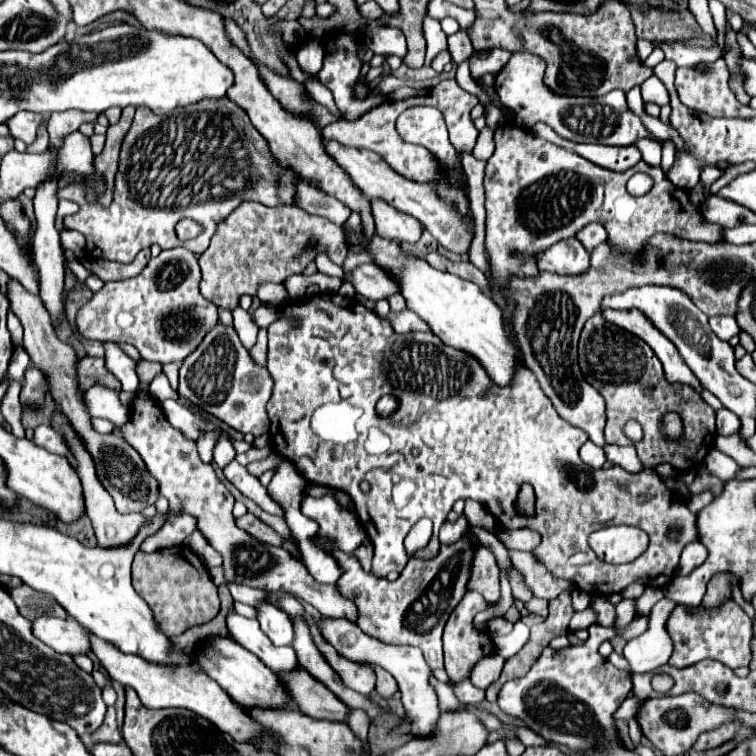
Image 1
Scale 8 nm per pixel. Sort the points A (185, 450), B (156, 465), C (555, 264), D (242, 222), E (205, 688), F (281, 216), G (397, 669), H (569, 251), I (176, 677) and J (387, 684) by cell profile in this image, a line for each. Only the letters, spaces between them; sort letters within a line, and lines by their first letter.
A B
C H
D F
E I
G
J

